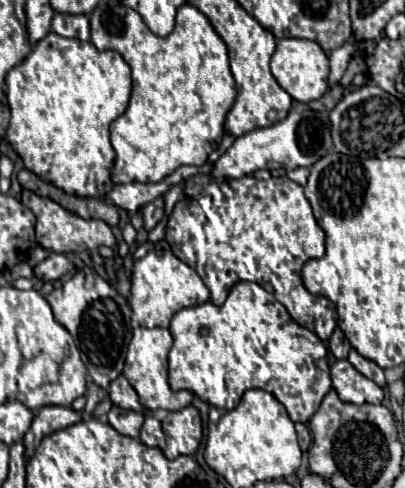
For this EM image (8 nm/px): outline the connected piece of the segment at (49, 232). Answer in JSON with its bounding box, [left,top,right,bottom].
[22,192,116,254]

